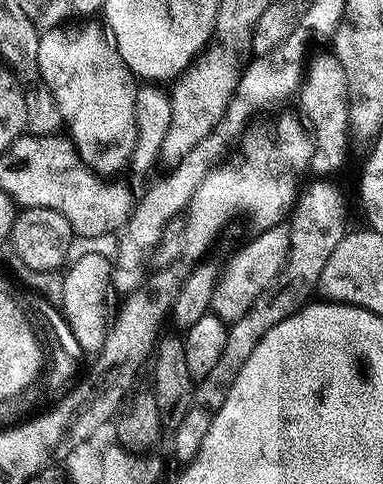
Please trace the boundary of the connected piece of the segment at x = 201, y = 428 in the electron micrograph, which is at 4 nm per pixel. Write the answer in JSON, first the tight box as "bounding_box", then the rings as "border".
{"bounding_box":[174,186,346,453],"border":[[[318,186],[308,191],[305,189],[299,195],[290,213],[288,233],[291,242],[288,262],[284,265],[284,270],[272,291],[260,296],[245,316],[231,321],[226,347],[222,350],[218,362],[212,367],[210,374],[206,374],[206,378],[196,381],[190,410],[186,410],[186,418],[182,418],[181,424],[174,430],[178,451],[191,453],[200,447],[200,439],[210,430],[210,422],[214,422],[218,410],[222,410],[222,402],[226,402],[226,394],[230,394],[230,386],[234,386],[234,378],[238,378],[238,370],[242,370],[246,358],[250,358],[254,351],[254,346],[258,346],[260,339],[269,330],[274,330],[278,322],[290,318],[313,299],[312,291],[317,291],[322,266],[326,266],[326,258],[334,254],[338,242],[346,235],[343,224],[342,200],[330,187]]]}

